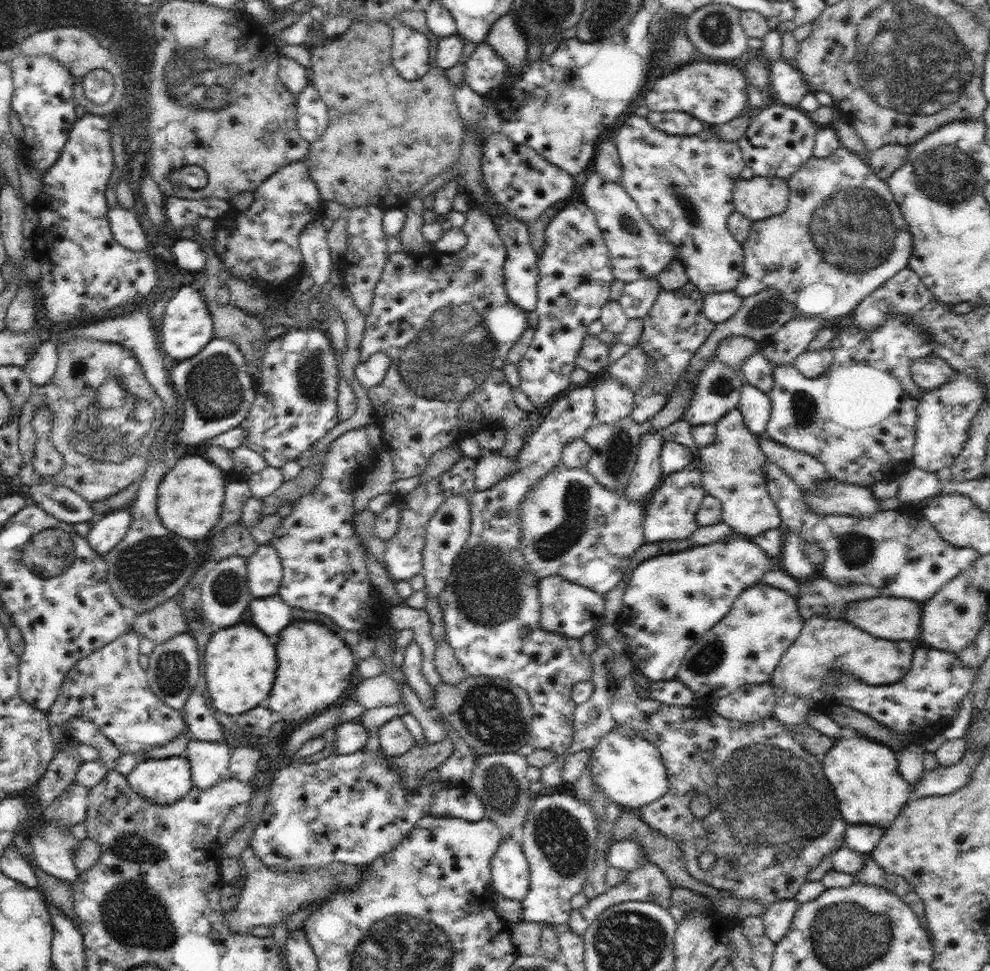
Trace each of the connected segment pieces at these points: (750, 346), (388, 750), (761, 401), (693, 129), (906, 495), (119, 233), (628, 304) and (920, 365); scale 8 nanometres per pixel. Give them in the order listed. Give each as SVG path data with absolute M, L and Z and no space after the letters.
M731 336L717 346L716 356L734 371L740 372L744 360L750 358L754 353L758 353L762 343L747 336Z
M401 716L390 719L386 724L379 726L380 750L389 757L397 757L408 752L416 742L412 733L404 723Z
M743 379L744 386L739 400L739 409L746 427L754 435L764 434L770 420L771 401L766 393Z
M671 110L670 112L648 111L645 117L654 128L666 132L666 134L698 134L702 132L706 125L693 114L681 110Z
M913 466L898 479L900 480L898 500L904 506L920 504L926 498L938 495L942 490L940 479L934 471Z
M116 202L109 207L108 218L116 242L134 252L147 250L148 235L142 230L134 209L128 211Z
M640 277L626 284L617 301L624 309L628 320L644 318L653 307L661 289L657 277Z
M932 354L912 360L910 376L914 384L926 392L940 389L940 386L950 382L950 378L954 378L954 370L944 362L944 359Z

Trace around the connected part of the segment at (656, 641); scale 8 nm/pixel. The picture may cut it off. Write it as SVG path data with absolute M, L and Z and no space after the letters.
M730 533L726 540L688 547L684 552L661 554L643 560L633 570L622 598L621 612L614 623L626 640L625 655L630 658L637 671L650 680L674 679L686 651L694 642L730 612L732 603L743 590L763 581L763 576L771 568L777 567L782 567L779 558L768 556L748 536L738 533Z

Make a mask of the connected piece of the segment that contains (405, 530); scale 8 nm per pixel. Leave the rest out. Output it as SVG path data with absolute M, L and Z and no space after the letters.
M462 456L444 474L431 478L424 484L419 484L408 494L397 495L393 503L398 507L399 527L396 534L386 542L384 567L396 581L409 581L414 575L422 572L423 546L426 540L428 521L434 516L438 508L452 496L464 496L468 501L477 492L475 483L475 468L477 458Z

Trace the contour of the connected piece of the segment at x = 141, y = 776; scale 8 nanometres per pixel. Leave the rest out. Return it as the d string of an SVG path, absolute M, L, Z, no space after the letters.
M185 755L140 760L137 767L125 777L132 790L152 804L174 804L194 787Z

